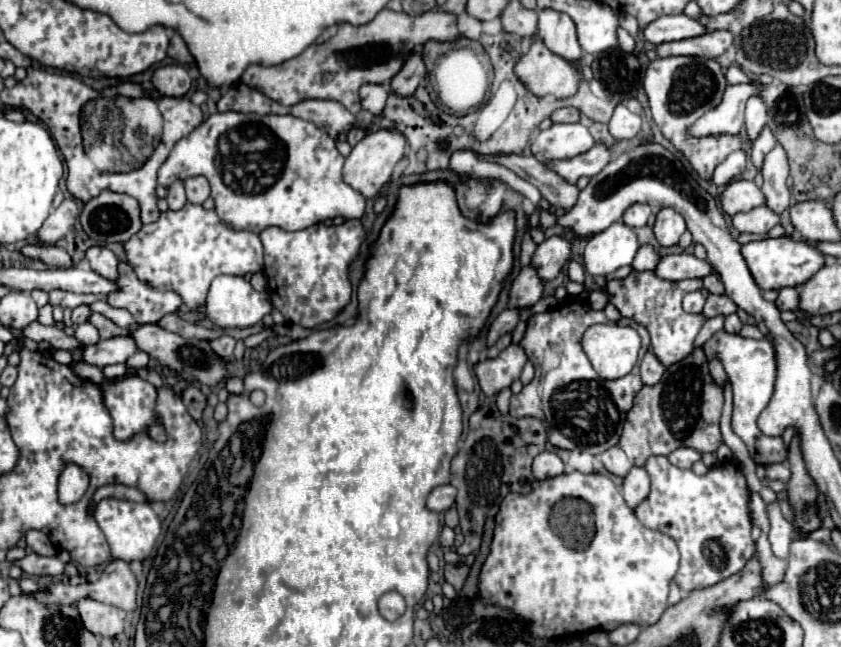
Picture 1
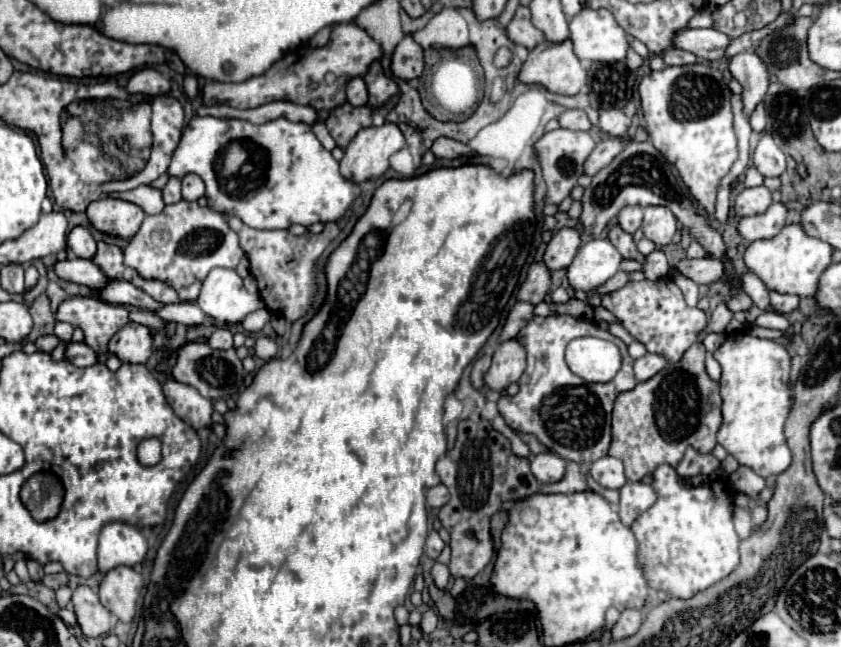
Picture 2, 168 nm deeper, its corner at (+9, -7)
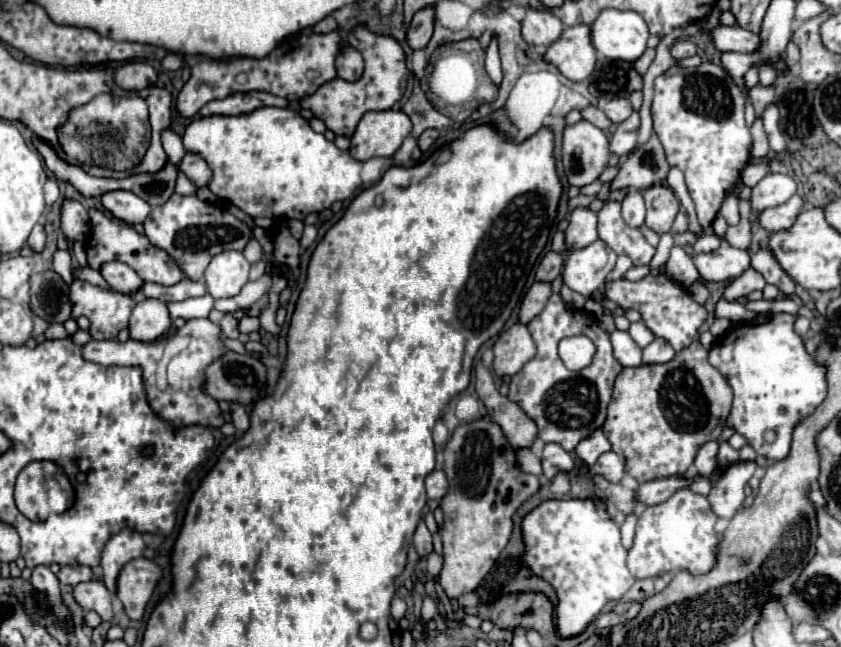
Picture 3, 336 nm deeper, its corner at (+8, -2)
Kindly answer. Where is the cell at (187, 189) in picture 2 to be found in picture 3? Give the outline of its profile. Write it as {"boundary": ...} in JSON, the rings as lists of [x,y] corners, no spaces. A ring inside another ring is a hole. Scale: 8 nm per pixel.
{"boundary":[[[187,152],[185,158],[183,158],[181,164],[179,164],[179,170],[181,170],[197,188],[207,186],[209,178],[211,178],[211,170],[209,170],[207,162],[205,162],[201,156],[197,156],[197,154],[189,154],[189,152]]]}

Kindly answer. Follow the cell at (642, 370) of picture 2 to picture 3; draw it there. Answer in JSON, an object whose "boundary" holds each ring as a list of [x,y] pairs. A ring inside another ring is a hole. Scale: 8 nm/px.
{"boundary":[[[655,338],[643,348],[643,364],[665,364],[675,356],[675,350],[663,338]]]}

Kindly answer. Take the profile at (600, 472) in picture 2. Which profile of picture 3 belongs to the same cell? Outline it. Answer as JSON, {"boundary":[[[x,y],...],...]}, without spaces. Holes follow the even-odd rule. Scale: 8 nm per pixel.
{"boundary":[[[605,452],[595,462],[593,474],[599,474],[599,476],[603,476],[605,480],[609,480],[613,484],[619,484],[623,474],[625,474],[625,466],[623,466],[621,458],[615,452]]]}

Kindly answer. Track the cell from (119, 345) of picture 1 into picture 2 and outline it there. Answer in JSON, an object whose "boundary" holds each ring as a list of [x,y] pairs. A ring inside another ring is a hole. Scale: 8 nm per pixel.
{"boundary":[[[130,321],[110,339],[108,347],[124,363],[146,363],[154,351],[154,335],[150,327]]]}

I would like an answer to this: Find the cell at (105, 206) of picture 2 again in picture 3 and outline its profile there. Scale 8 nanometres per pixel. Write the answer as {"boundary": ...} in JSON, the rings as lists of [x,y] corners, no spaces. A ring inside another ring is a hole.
{"boundary":[[[115,190],[115,192],[103,194],[101,204],[115,218],[119,218],[131,226],[141,224],[151,212],[151,206],[145,200],[141,200],[133,192],[125,192],[125,190]]]}

